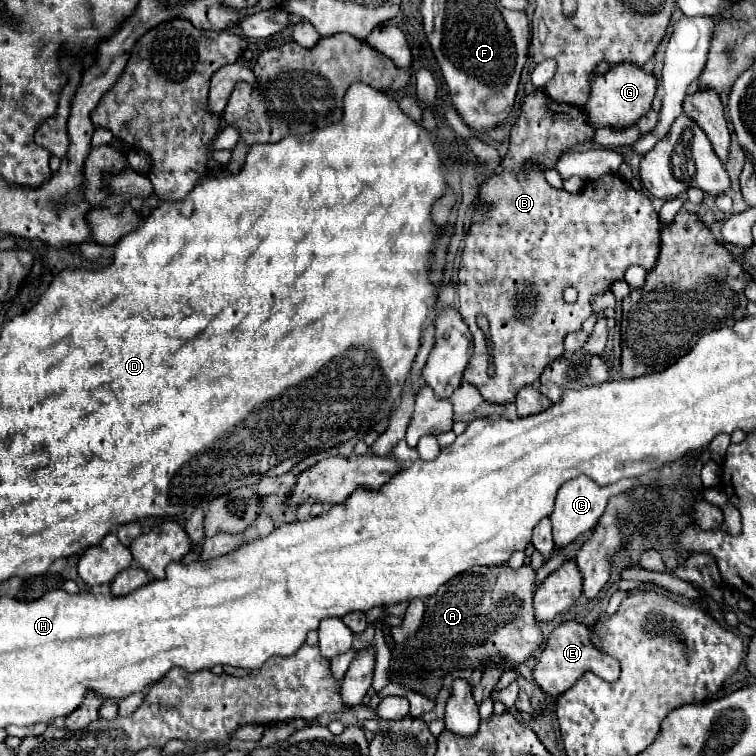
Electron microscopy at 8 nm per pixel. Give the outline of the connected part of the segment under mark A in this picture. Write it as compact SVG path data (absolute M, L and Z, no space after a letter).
M504 563L504 565L494 565L494 567L488 567L488 569L480 567L480 569L472 569L472 571L468 571L468 573L460 573L460 577L454 577L452 581L448 581L448 585L442 585L442 587L436 591L436 597L430 597L430 601L426 603L424 625L422 625L422 629L416 633L416 637L412 637L412 639L404 645L406 649L394 645L394 649L392 649L392 677L398 679L406 689L414 689L414 691L418 691L418 693L434 699L434 697L438 695L440 687L442 687L442 679L444 679L446 675L454 673L454 671L460 671L462 667L476 669L476 667L484 667L484 665L488 665L488 663L492 663L492 665L500 665L500 663L502 663L504 667L508 667L508 665L520 665L520 663L524 663L536 649L540 649L540 645L542 645L542 641L544 641L542 631L540 631L540 623L536 623L536 619L534 619L534 615L532 615L532 595L534 595L534 589L536 589L536 571L534 571L532 565L522 565L520 569L512 569L508 563Z

